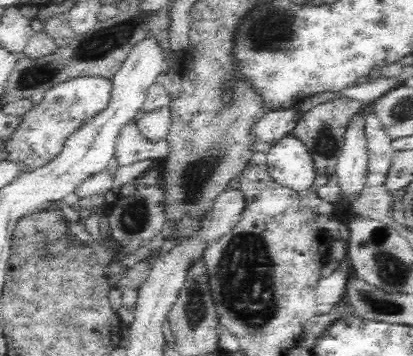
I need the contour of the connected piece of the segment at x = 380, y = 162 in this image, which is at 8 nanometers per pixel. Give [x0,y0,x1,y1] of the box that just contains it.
[364,112,393,187]

